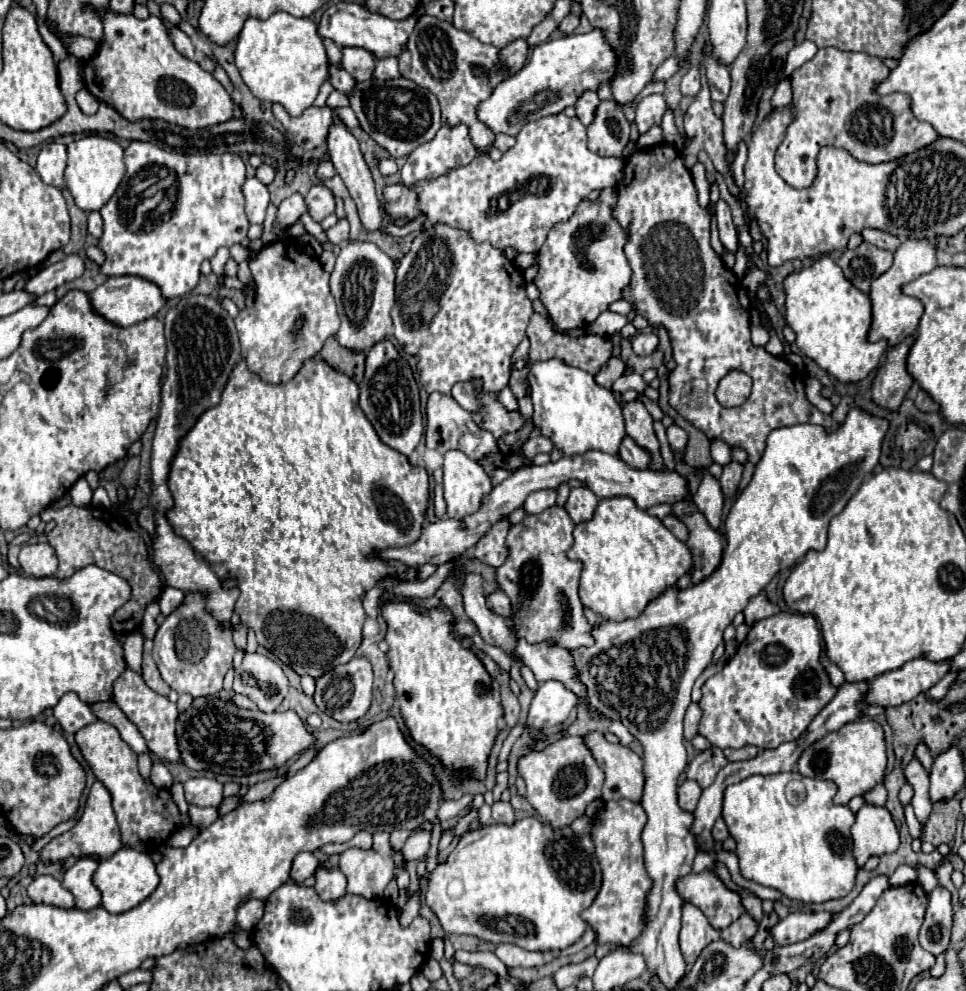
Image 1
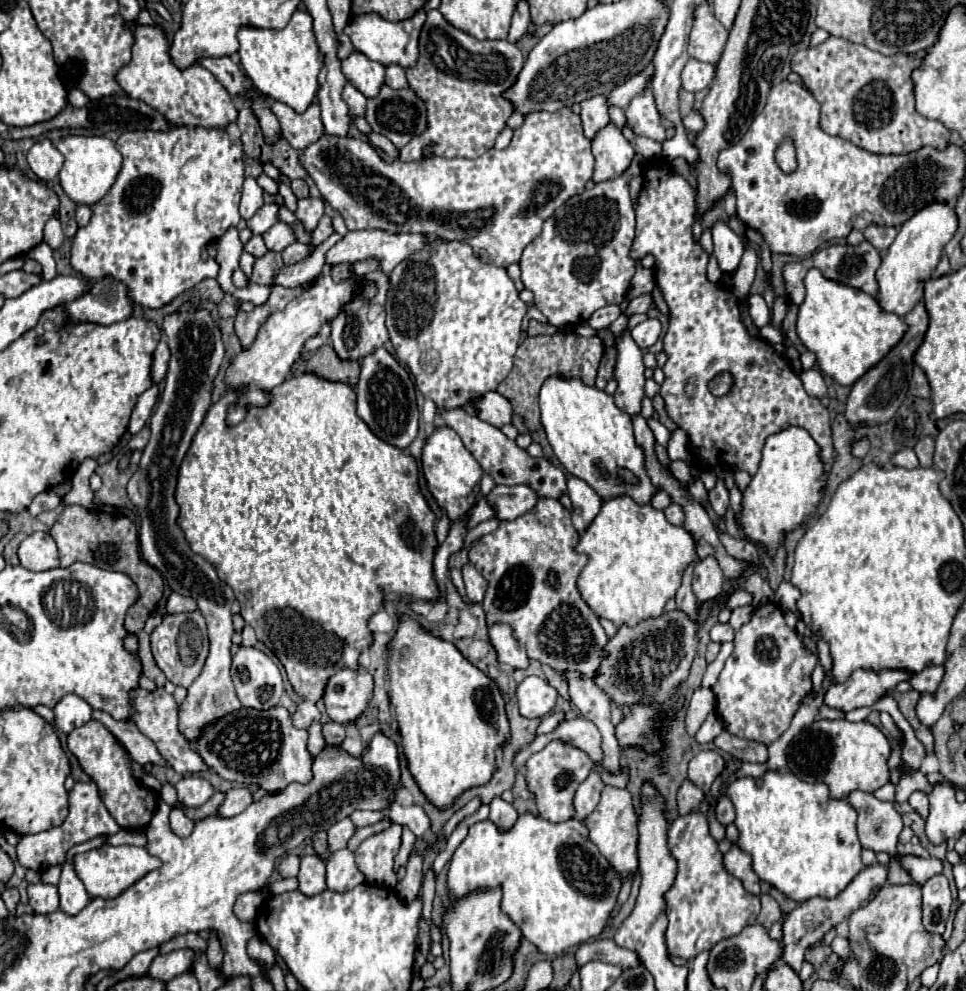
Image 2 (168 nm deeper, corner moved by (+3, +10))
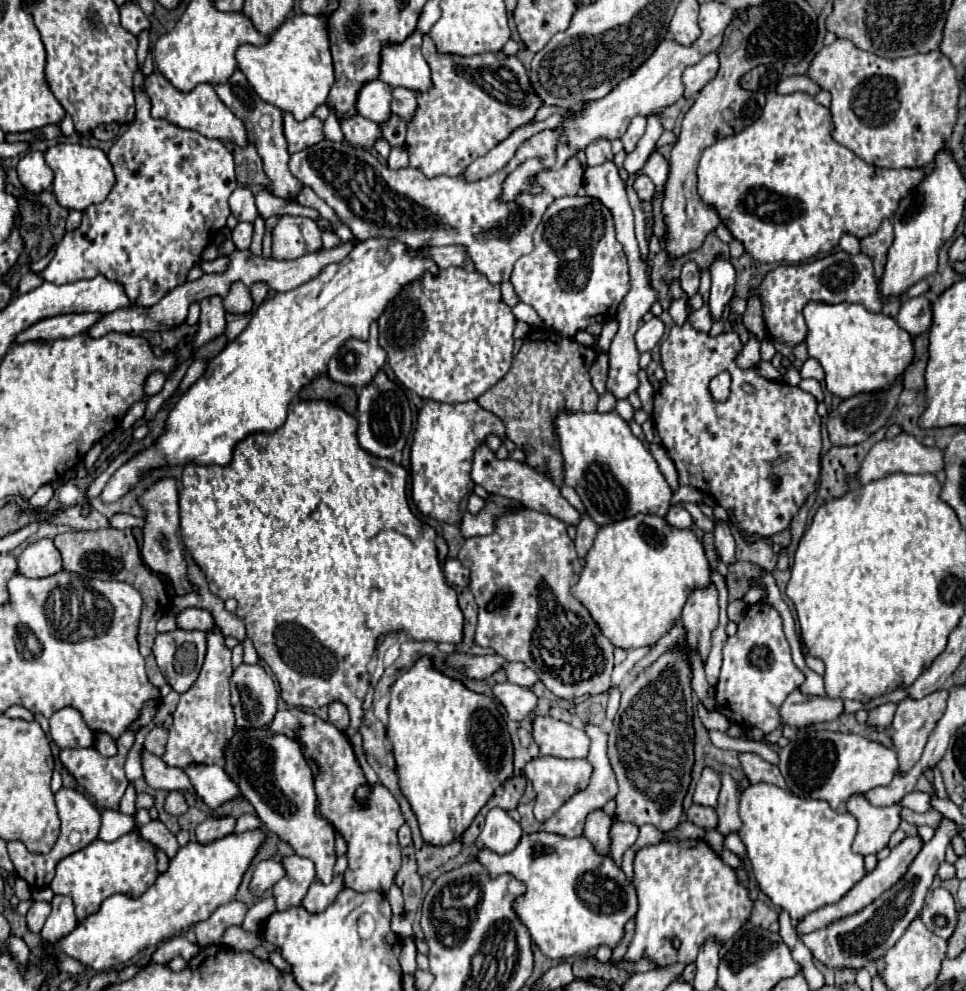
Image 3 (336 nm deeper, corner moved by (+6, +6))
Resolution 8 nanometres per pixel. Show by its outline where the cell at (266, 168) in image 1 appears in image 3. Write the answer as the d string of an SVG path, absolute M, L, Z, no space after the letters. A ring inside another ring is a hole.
M262 188L258 194L256 194L256 206L258 206L258 212L260 216L264 218L270 218L270 216L284 216L284 214L292 214L292 216L308 216L312 220L318 218L318 212L314 208L306 208L306 206L300 206L296 202L286 202L278 196L274 196L270 190Z

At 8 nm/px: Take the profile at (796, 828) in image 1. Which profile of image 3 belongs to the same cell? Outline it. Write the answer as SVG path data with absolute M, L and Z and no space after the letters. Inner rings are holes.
M750 784L740 794L740 818L742 828L738 834L746 846L746 858L752 864L754 878L760 890L772 900L772 904L790 914L792 924L820 906L838 902L866 874L864 858L852 852L858 822L854 822L854 816L848 812L840 814L832 810L826 800L800 798L790 790L782 790L774 784Z

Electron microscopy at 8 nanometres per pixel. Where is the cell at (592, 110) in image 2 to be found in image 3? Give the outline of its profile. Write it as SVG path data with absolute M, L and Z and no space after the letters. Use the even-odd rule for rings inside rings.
M598 138L586 146L586 162L588 166L596 166L606 162L606 158L612 158L612 148L608 138Z

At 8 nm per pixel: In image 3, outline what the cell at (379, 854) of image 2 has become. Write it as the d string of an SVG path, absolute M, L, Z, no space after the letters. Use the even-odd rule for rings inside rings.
M298 708L280 710L274 716L270 728L274 732L286 734L298 740L306 762L310 762L322 816L348 842L348 870L346 870L348 888L358 892L378 890L386 894L400 868L400 844L396 834L398 834L398 828L404 824L404 816L400 812L396 798L382 784L374 786L370 800L366 804L354 798L354 790L360 784L364 784L366 778L354 756L352 744L344 732L320 720L318 716L306 714Z

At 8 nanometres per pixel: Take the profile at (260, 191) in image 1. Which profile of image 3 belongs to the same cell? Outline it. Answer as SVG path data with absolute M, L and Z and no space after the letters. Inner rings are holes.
M238 186L230 196L230 210L238 222L254 222L258 208L254 204L254 194L246 186Z

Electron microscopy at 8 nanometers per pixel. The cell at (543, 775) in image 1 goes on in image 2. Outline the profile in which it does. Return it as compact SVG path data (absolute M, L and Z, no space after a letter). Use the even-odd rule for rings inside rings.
M559 740L549 742L541 752L533 754L527 760L527 786L537 798L539 816L549 822L569 820L575 814L575 810L573 810L575 790L589 776L591 768L593 768L593 760L583 750L563 744Z

